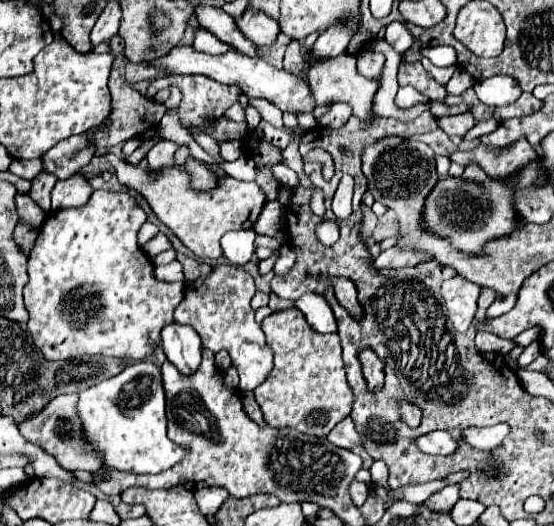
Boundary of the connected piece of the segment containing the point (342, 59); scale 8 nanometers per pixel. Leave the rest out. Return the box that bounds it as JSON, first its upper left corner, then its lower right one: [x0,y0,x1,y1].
[307,54,379,124]

